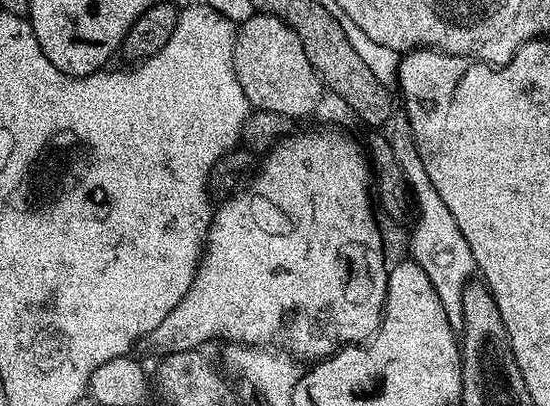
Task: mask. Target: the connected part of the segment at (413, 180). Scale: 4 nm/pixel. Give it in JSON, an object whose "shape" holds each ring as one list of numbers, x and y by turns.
{"shape":[[393,120,388,123,386,130,390,135,394,156,414,195,414,221,411,223,412,235,408,238,408,250,412,253,409,254,411,261,416,262,422,272,426,272,426,276,430,278,430,284,434,286,434,292,438,294,438,300,442,302,442,308,452,327,463,327,462,296,464,287,468,285,476,270,476,261,472,259,470,246,458,232,458,224,454,224,454,216,450,216,450,208,442,204,442,196,434,192,430,176,426,176,426,167,418,157,418,148,414,148,414,140,412,133,408,131,407,121]]}

